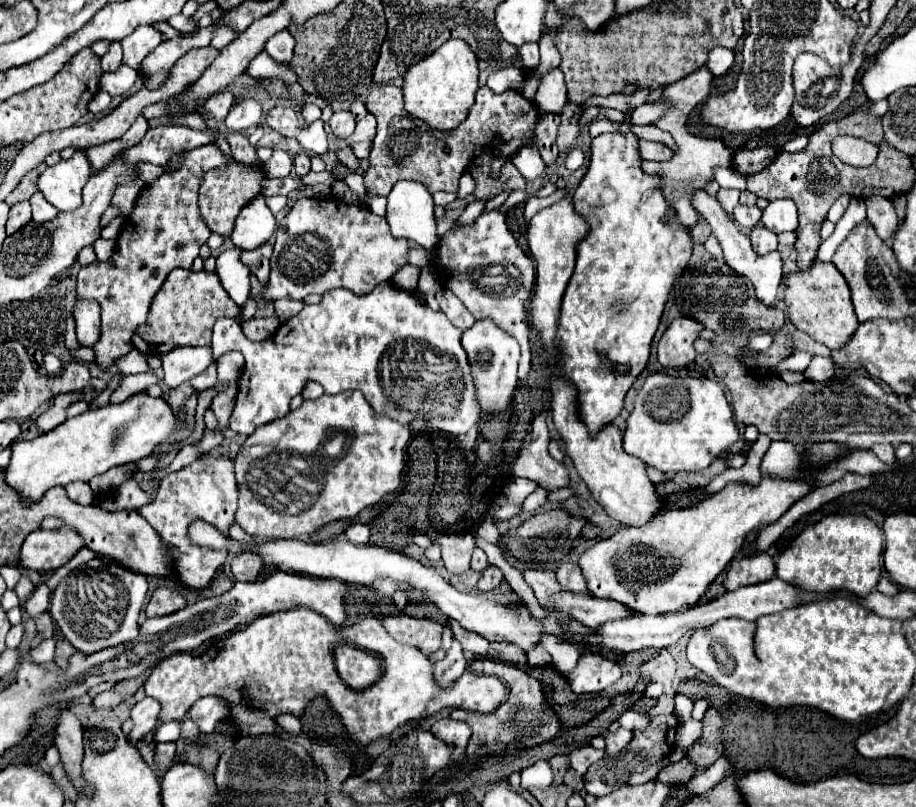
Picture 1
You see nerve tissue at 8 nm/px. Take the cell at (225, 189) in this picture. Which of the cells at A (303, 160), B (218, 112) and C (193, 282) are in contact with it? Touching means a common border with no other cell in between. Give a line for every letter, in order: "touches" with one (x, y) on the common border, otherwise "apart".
A: apart
B: apart
C: apart

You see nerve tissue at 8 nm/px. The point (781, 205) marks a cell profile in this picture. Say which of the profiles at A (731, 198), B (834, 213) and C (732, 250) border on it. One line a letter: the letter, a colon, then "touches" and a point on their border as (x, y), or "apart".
A: apart
B: apart
C: apart

